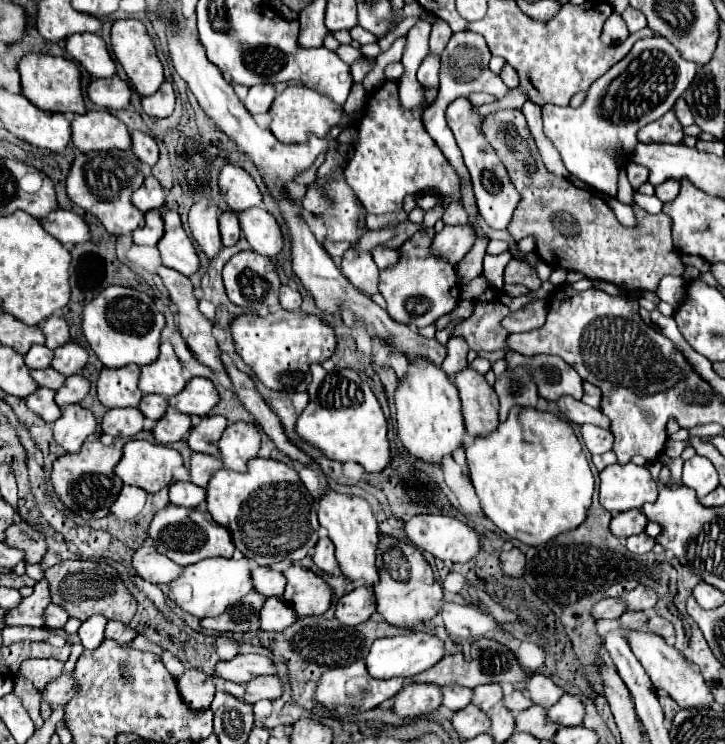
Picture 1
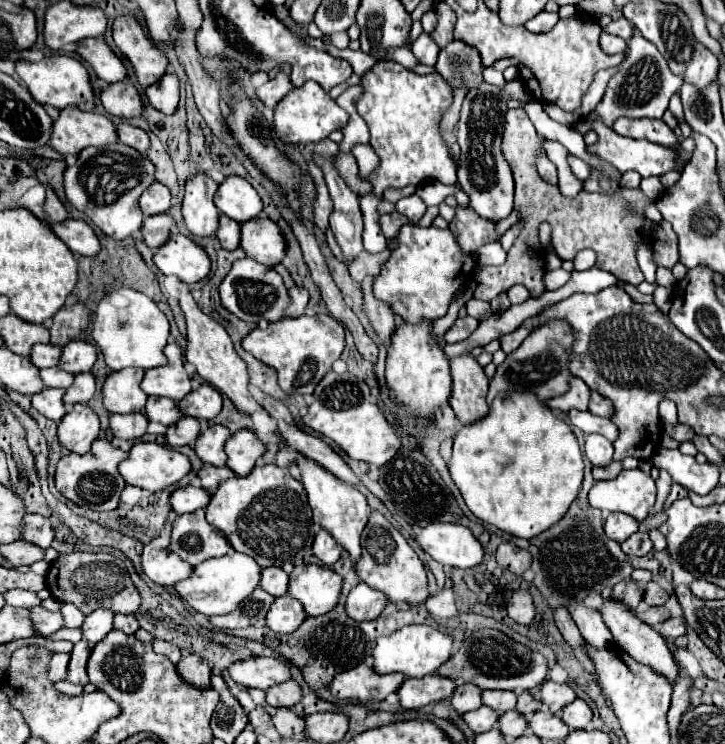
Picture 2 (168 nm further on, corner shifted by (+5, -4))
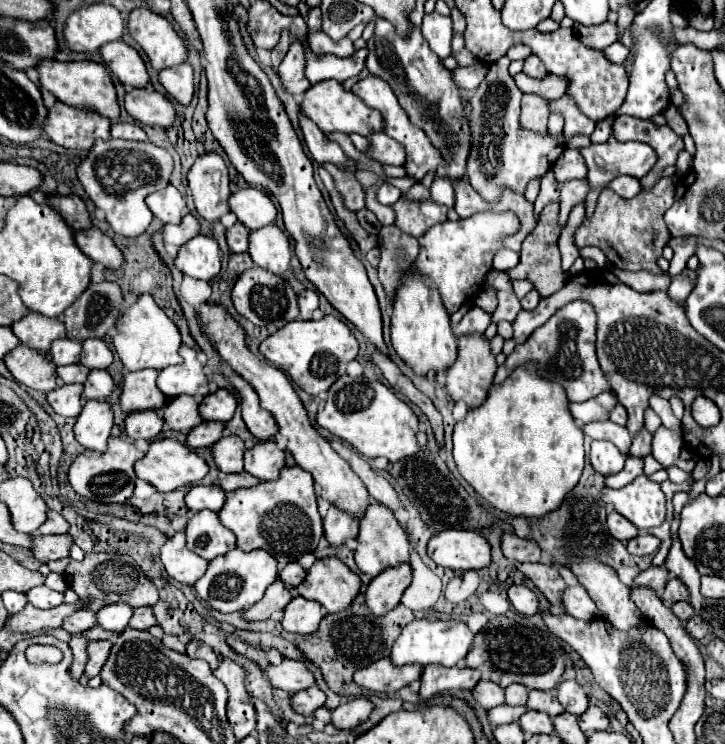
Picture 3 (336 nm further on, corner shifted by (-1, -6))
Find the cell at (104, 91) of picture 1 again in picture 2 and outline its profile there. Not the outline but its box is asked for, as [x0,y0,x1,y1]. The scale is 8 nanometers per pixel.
[100,80,144,118]

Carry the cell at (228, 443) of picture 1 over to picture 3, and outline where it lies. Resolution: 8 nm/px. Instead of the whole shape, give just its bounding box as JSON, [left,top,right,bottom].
[244,440,284,480]

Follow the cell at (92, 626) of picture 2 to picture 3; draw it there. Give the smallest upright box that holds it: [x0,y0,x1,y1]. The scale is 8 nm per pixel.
[96,604,132,632]

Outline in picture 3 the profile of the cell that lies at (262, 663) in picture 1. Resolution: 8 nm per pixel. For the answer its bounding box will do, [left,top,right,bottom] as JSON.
[264,660,314,694]

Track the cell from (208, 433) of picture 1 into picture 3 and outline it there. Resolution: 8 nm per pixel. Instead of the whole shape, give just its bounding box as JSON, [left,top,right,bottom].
[212,436,244,472]

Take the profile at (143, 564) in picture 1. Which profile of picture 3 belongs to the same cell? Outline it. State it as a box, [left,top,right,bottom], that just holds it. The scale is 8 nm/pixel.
[160,532,208,586]

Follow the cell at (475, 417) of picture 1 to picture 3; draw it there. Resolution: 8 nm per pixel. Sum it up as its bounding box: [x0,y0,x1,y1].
[446,336,498,410]

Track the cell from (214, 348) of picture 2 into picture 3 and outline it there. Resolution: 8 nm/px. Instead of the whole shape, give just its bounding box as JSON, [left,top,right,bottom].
[224,370,276,440]

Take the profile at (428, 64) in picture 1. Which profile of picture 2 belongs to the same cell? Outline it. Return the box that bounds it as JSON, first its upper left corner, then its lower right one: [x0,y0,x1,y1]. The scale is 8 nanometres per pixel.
[412,32,440,66]

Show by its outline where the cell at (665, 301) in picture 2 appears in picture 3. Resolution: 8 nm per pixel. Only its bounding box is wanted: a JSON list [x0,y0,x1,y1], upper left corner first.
[668,268,696,304]

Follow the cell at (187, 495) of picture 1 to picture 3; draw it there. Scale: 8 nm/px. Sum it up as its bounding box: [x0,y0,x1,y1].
[186,486,226,512]

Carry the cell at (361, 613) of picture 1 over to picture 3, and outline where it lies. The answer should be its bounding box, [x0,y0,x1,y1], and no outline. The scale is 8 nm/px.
[364,564,412,616]

